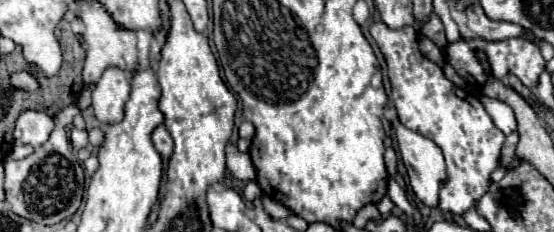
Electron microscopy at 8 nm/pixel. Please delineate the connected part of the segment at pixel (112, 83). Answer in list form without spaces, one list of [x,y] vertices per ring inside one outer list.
[[[108,68],[92,94],[94,116],[102,126],[116,124],[124,118],[124,104],[130,98],[130,82],[122,70]]]

